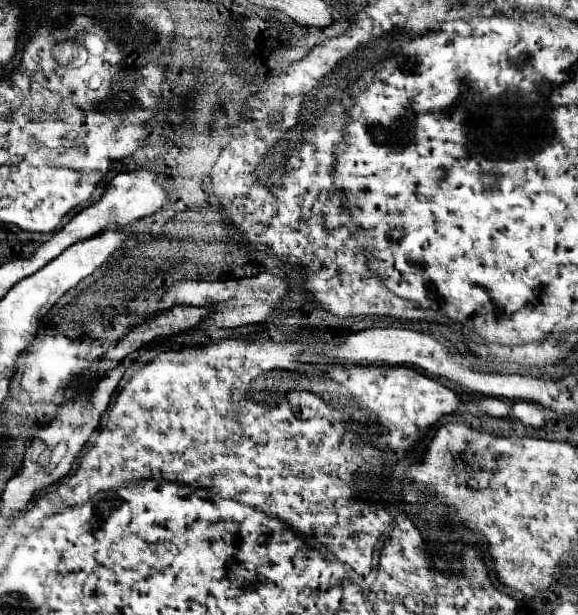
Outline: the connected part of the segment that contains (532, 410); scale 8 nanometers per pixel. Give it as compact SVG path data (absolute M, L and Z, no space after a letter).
M518 401L518 403L514 403L512 413L514 413L524 425L530 425L530 427L544 427L544 425L546 425L546 419L540 415L540 405L538 405L538 403Z

